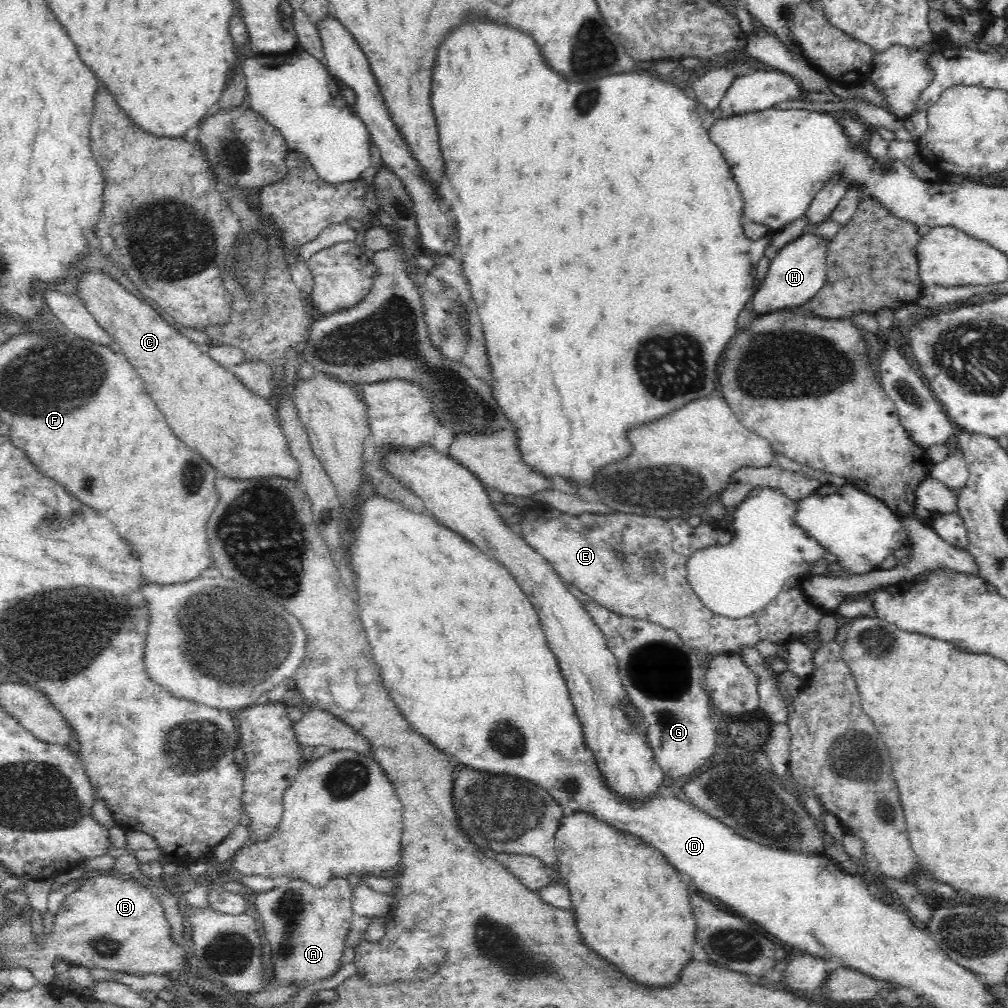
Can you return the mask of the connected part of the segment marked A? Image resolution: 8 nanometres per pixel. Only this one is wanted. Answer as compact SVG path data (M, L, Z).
M336 877L324 888L294 880L287 886L256 893L255 905L256 917L272 947L274 983L304 988L336 974L342 967L345 940L354 916L352 886L347 879Z

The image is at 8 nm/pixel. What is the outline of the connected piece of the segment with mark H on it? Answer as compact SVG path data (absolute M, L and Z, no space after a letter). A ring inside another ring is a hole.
M814 232L802 233L771 256L767 275L751 298L753 312L763 315L770 311L802 306L816 296L827 279L826 252L830 241Z

